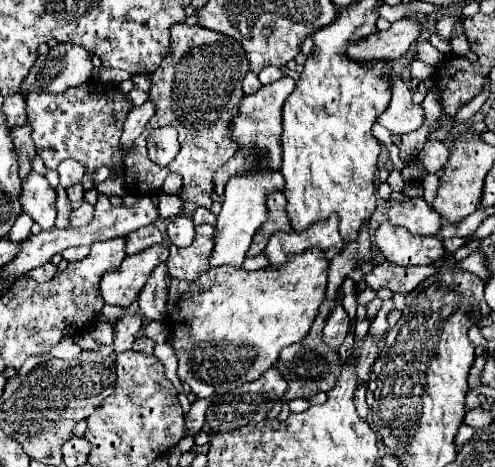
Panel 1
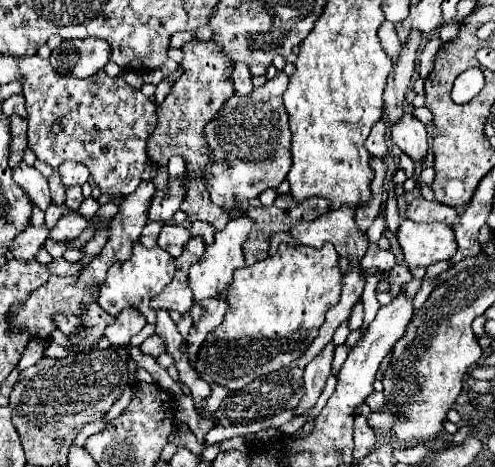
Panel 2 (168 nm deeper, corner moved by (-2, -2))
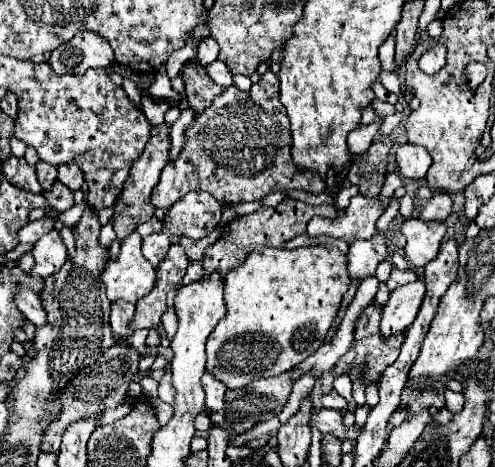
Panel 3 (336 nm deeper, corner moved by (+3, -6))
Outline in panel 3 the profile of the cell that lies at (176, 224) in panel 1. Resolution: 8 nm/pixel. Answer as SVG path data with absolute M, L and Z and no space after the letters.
M153 233L143 237L143 255L153 267L157 267L165 259L169 247L171 247L171 239L165 233Z

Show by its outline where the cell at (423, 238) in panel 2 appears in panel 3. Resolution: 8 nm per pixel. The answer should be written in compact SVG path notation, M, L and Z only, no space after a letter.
M411 217L403 223L401 233L407 239L405 257L413 267L425 267L439 253L441 241L447 233L447 225L441 221L421 221Z

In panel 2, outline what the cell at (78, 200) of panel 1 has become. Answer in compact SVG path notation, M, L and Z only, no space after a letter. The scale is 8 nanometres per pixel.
M66 187L66 207L72 211L78 211L84 195L80 187Z

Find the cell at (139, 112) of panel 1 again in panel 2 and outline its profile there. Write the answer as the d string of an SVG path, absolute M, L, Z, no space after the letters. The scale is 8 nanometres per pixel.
M180 69L176 71L176 73L172 73L170 77L164 77L158 85L156 85L156 107L160 107L160 103L166 99L166 95L168 95L168 91L170 91L170 85L172 85L172 79L176 79L180 75Z

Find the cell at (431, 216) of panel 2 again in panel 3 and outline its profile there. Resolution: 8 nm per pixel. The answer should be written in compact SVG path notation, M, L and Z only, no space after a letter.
M433 193L433 197L423 205L419 219L423 221L445 221L451 213L451 195L449 193Z

